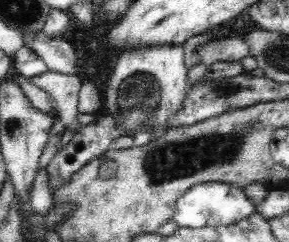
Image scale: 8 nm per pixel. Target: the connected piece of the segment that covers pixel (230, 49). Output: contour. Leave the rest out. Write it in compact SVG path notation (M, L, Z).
M239 36L213 39L197 46L195 54L201 57L201 63L206 63L207 66L215 61L240 62L252 56L249 44Z

